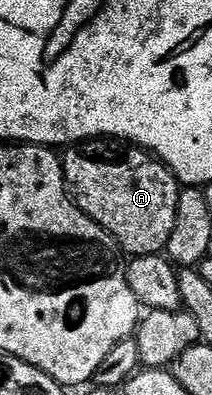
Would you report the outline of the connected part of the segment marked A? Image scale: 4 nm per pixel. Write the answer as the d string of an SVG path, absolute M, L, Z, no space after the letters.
M130 145L127 148L127 159L118 159L115 163L109 163L106 159L93 159L85 155L82 149L67 150L67 155L61 156L66 186L74 197L74 204L88 217L92 217L96 225L104 228L122 246L127 256L162 255L172 237L172 225L176 225L180 184L161 159L140 147Z

